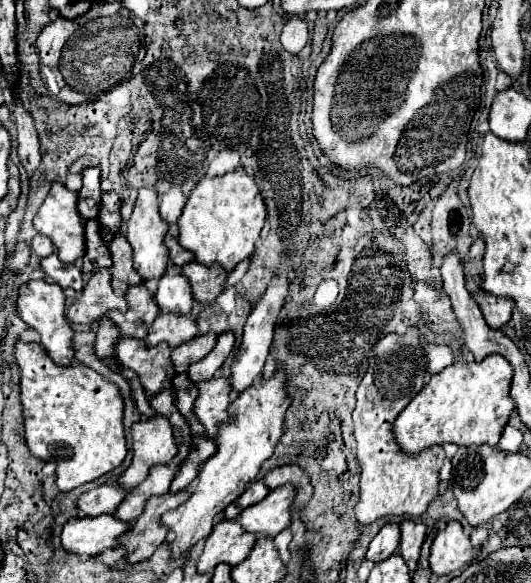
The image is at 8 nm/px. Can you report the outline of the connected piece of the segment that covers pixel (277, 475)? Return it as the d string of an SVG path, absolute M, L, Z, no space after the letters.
M282 465L282 467L274 467L270 469L262 483L268 487L268 489L274 489L274 487L284 487L284 485L294 485L296 489L296 497L294 497L294 505L300 509L308 503L310 495L312 495L312 487L310 487L310 479L308 479L308 473L298 469L298 465Z

